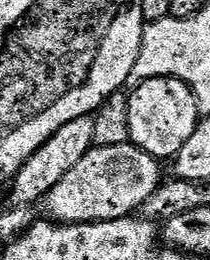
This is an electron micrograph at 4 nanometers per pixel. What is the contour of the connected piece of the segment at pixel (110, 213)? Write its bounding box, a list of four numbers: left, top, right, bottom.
[38,144,164,224]

